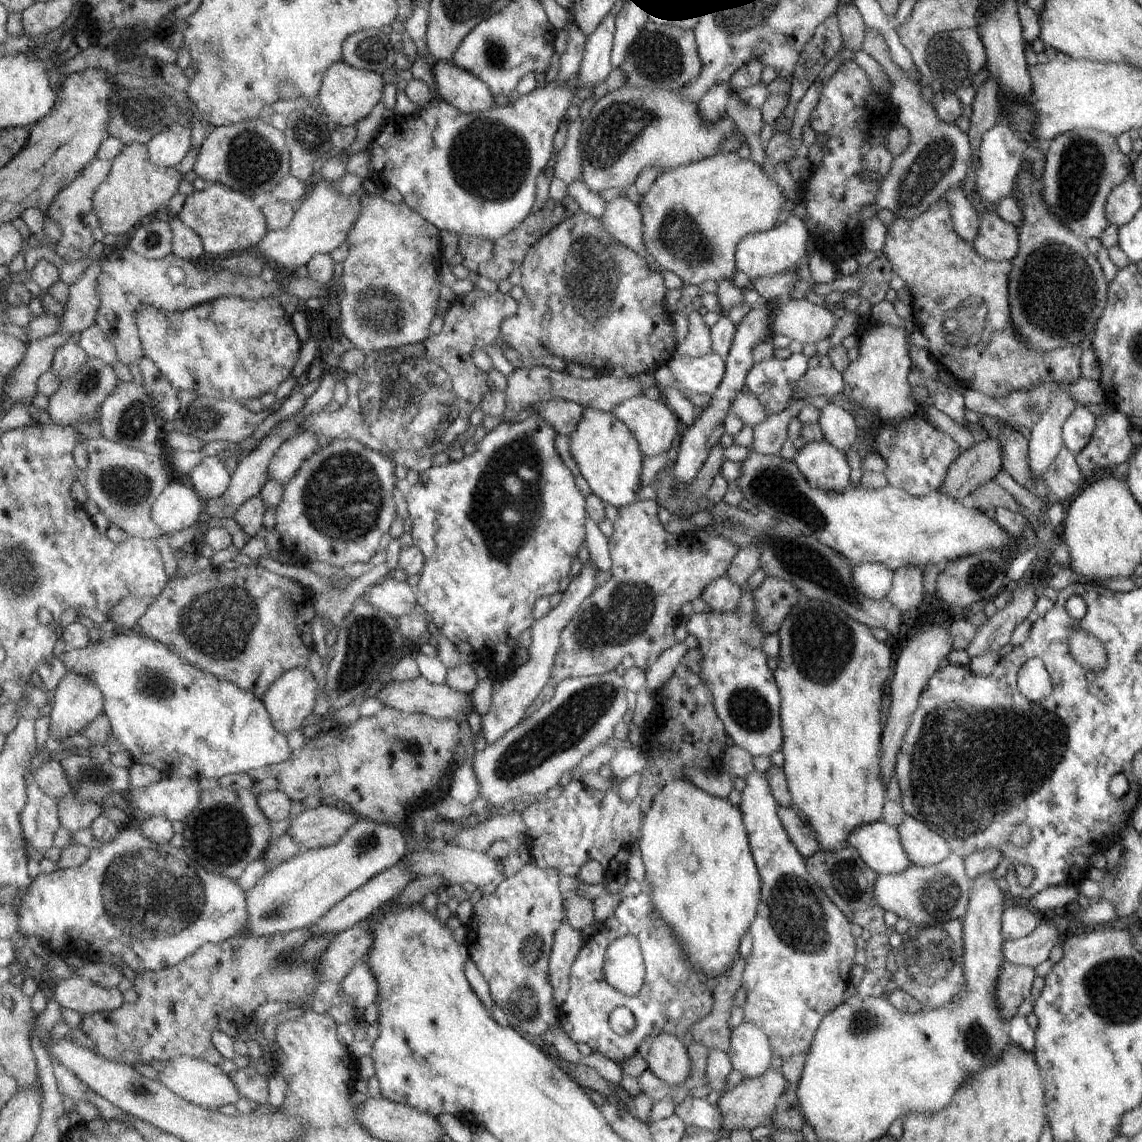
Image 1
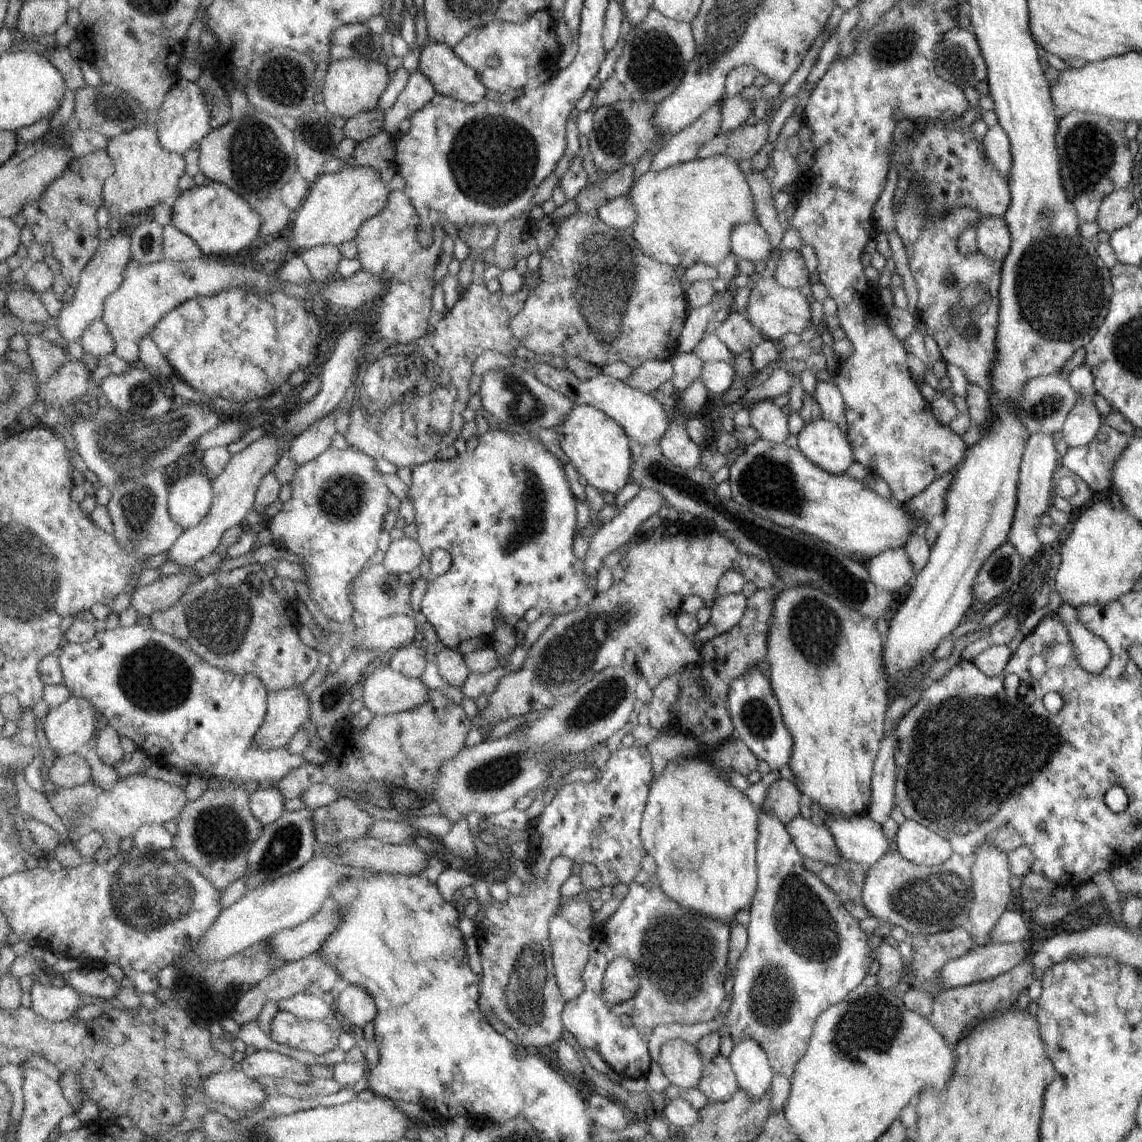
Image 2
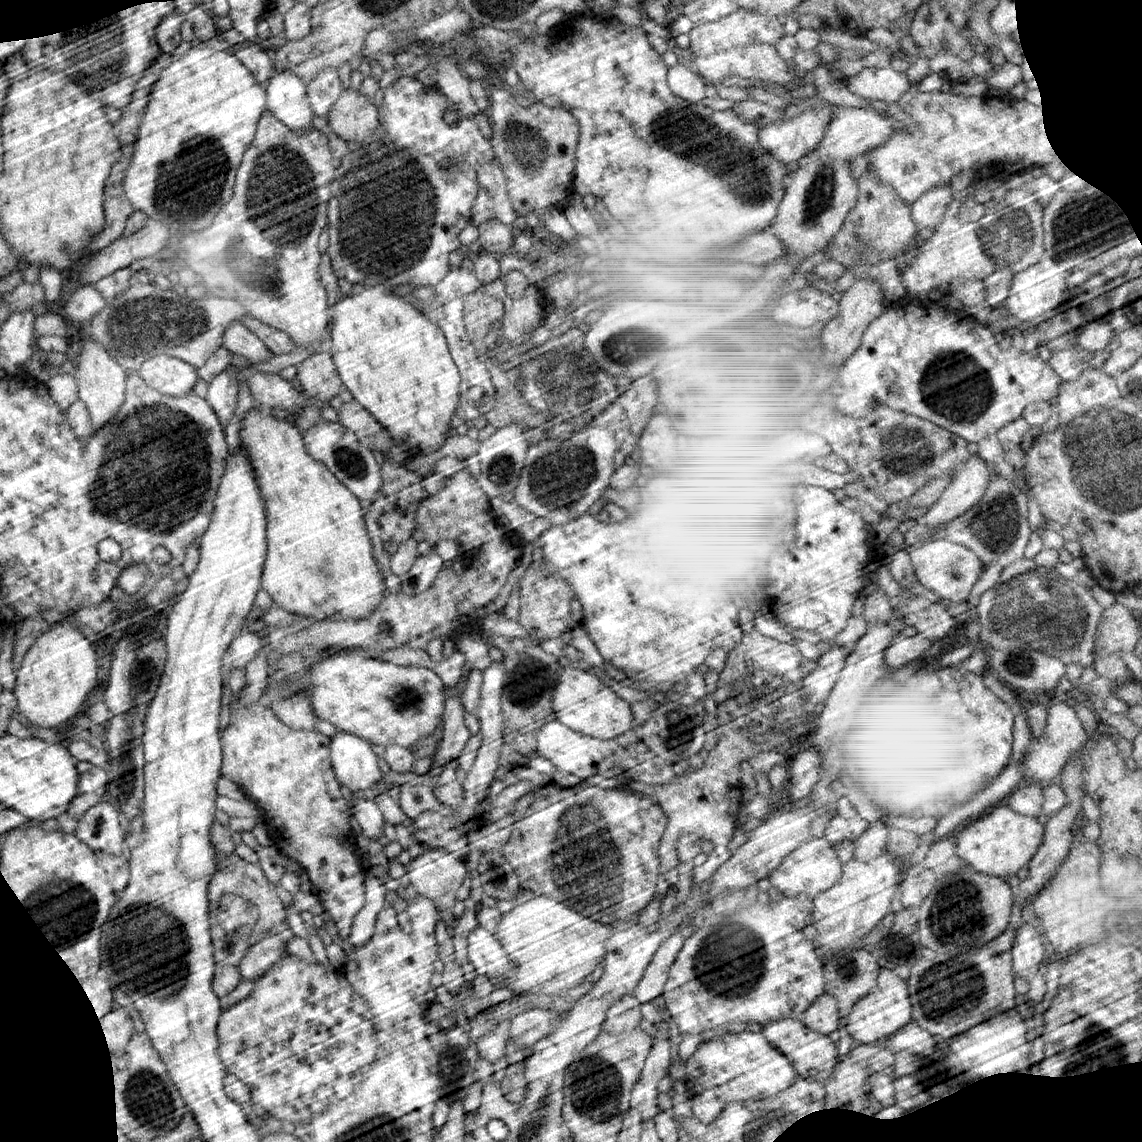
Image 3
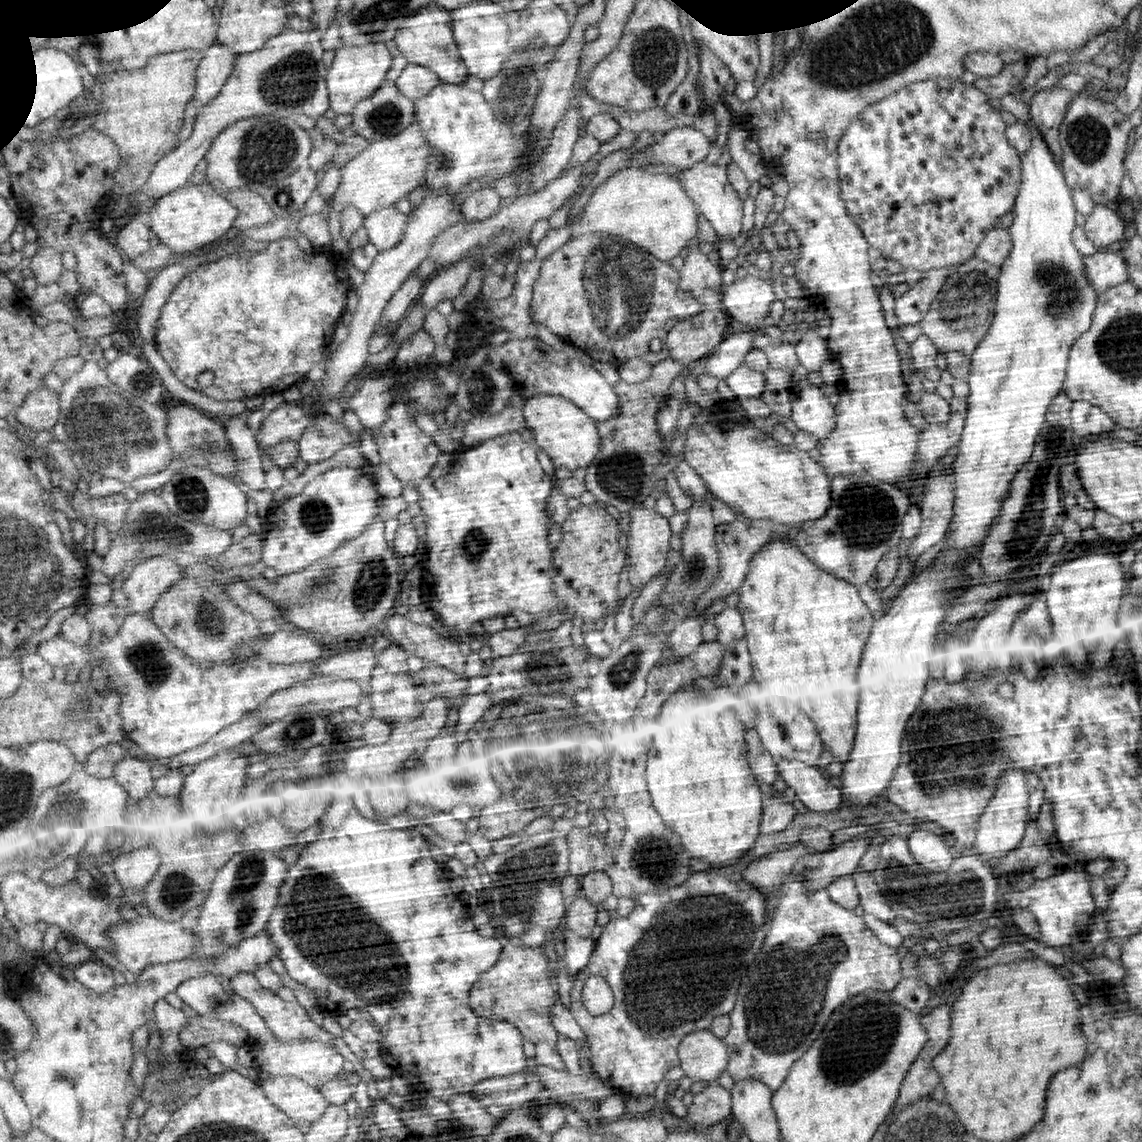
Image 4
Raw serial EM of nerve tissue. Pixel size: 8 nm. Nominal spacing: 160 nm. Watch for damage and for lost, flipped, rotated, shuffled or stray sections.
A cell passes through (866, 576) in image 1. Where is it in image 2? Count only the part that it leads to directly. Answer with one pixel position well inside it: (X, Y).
(890, 570)

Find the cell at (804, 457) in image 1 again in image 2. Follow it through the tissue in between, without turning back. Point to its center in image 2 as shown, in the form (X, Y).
(821, 441)

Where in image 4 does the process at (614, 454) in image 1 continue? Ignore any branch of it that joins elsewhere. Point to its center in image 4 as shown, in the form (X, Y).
(569, 437)

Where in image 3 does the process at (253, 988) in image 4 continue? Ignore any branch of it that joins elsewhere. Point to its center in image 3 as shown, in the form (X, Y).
(759, 62)

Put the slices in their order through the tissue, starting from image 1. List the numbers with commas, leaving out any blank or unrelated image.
1, 2, 3, 4

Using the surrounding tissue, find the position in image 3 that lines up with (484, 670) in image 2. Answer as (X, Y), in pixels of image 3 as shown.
(636, 456)

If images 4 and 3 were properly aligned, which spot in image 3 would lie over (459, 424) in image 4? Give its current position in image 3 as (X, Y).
(704, 694)

